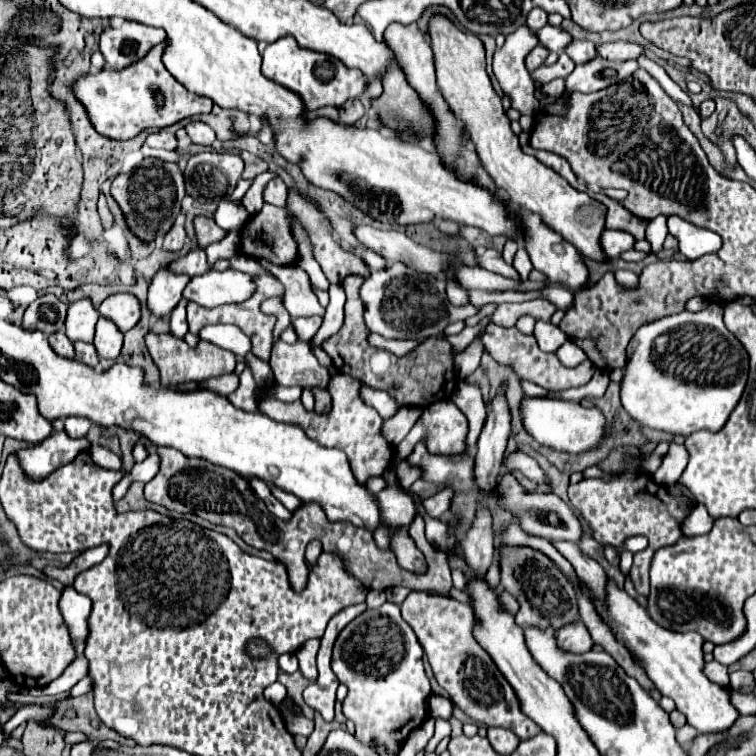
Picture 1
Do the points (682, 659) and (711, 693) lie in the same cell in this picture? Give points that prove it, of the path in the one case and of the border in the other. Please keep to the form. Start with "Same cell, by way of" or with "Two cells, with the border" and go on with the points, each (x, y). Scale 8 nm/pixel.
Same cell, by way of (696, 678)

